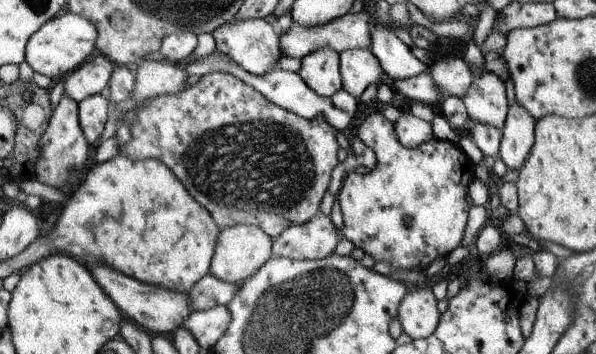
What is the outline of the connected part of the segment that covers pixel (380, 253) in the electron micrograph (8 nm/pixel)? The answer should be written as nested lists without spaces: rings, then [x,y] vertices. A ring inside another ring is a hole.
[[[376,112],[371,113],[368,117],[363,119],[363,123],[361,123],[357,129],[356,137],[358,137],[375,154],[375,167],[370,169],[370,171],[364,175],[350,172],[344,177],[341,187],[335,195],[335,199],[338,201],[343,218],[340,235],[351,241],[354,247],[361,249],[364,254],[373,257],[375,261],[381,260],[382,262],[387,262],[392,265],[392,270],[397,271],[399,269],[414,269],[421,272],[429,263],[431,263],[431,261],[433,261],[433,259],[436,257],[445,257],[452,249],[459,246],[461,237],[463,237],[463,230],[466,226],[468,209],[470,208],[470,205],[465,201],[465,196],[468,195],[468,185],[474,179],[474,162],[466,156],[466,153],[461,149],[461,147],[452,141],[443,141],[433,137],[429,139],[429,141],[424,141],[417,147],[405,149],[396,138],[394,124],[387,121],[387,119],[385,119],[381,114]],[[405,217],[411,219],[411,225],[409,225],[409,227],[403,225],[403,219],[405,219]]]

